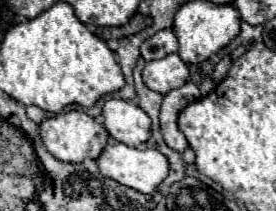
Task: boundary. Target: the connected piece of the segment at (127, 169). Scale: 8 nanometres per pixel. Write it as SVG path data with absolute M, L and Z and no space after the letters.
M114 138L96 162L100 174L106 174L118 184L134 188L142 194L152 194L158 190L170 170L168 158L162 152L150 148L132 148Z

